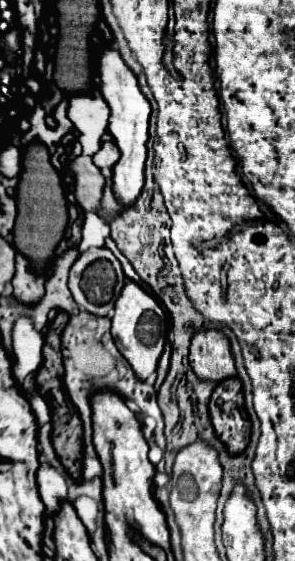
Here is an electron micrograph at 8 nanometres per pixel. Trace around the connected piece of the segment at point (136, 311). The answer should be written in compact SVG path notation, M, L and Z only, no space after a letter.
M128 281L128 283L124 285L120 297L118 297L116 303L114 303L114 311L116 311L116 313L114 313L114 317L112 317L112 337L114 337L114 341L116 341L118 349L120 349L120 353L122 353L122 355L126 357L126 361L132 365L134 373L138 375L138 379L148 379L148 377L156 371L156 367L158 367L158 355L162 355L164 341L160 339L160 341L156 341L156 343L152 343L152 345L142 343L142 341L138 339L138 335L136 335L136 325L138 325L138 319L142 317L144 311L154 311L156 315L162 317L162 315L164 315L164 309L162 309L162 305L160 305L150 293L146 293L138 283Z

